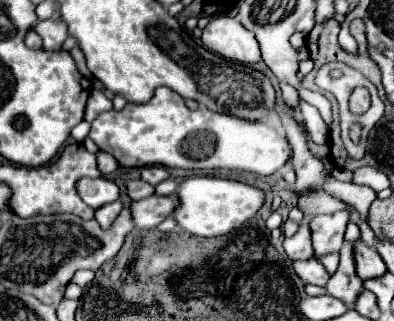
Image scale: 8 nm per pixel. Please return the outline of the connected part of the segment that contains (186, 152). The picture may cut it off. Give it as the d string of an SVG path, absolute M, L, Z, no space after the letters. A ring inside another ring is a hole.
M165 86L157 88L147 104L125 104L121 112L109 110L99 114L93 120L89 138L99 150L113 154L125 168L161 164L165 168L229 168L269 176L291 158L287 138L265 122L247 122L227 114L213 114L205 106L193 112L185 106L181 96Z

